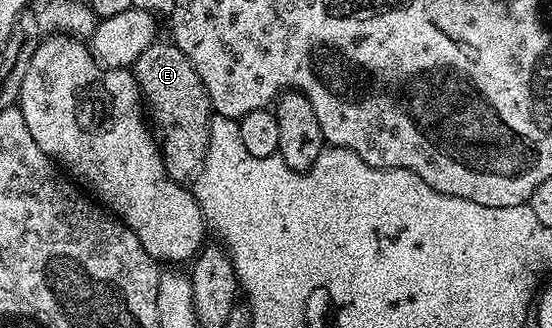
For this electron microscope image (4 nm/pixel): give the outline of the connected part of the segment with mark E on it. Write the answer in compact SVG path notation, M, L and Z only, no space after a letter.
M157 39L138 55L134 72L170 179L191 182L206 157L208 128L214 116L212 100L198 71L194 71L190 59L171 40Z

